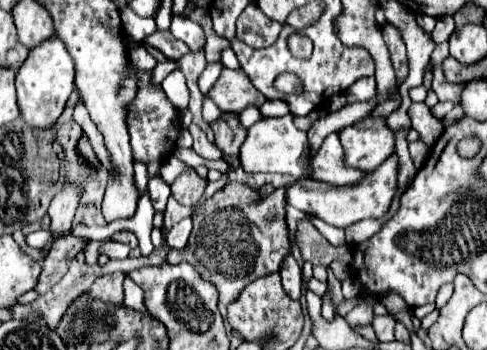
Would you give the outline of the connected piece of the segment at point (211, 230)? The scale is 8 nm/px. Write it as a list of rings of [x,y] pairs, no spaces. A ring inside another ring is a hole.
[[[229,182],[203,202],[203,212],[193,214],[193,232],[183,250],[167,254],[169,264],[189,262],[205,280],[217,284],[219,310],[227,316],[227,306],[237,300],[247,284],[253,280],[279,272],[287,254],[291,254],[291,240],[285,222],[285,186],[269,196],[261,196],[247,184]]]

